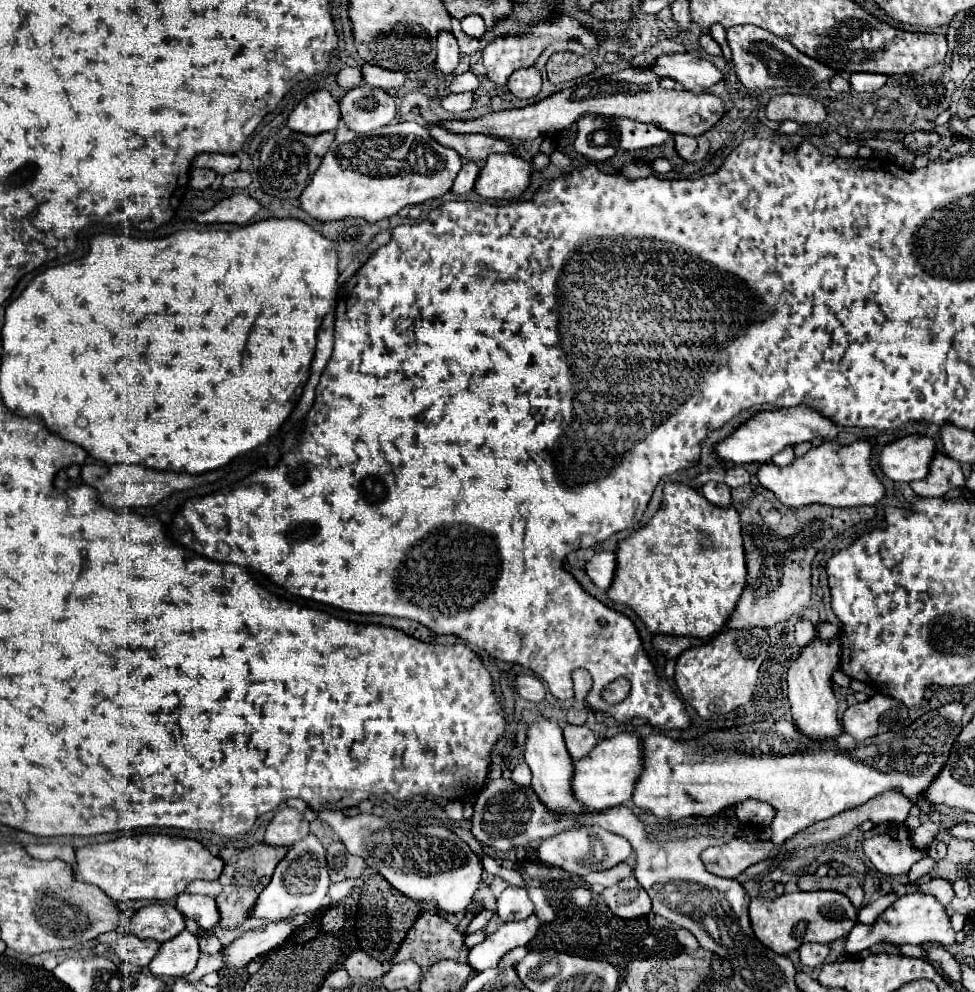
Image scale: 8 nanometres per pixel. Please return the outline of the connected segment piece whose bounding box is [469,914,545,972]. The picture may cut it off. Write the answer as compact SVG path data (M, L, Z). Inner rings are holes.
M531 914L525 920L519 922L507 922L501 924L497 932L487 936L481 944L469 950L469 964L475 972L483 972L487 968L495 968L499 958L507 954L511 948L527 946L541 930L545 922L539 920L535 914Z

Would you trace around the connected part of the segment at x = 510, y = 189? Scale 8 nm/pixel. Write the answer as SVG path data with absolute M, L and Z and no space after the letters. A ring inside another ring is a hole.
M491 154L475 180L475 192L489 200L513 200L529 184L531 164L513 154Z

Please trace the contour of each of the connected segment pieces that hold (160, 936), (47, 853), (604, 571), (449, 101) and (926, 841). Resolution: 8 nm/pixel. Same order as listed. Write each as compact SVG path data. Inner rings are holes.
M151 904L133 914L123 934L135 934L137 938L151 938L157 942L167 942L185 930L185 920L179 910L171 904Z
M29 844L25 850L37 860L63 860L69 864L75 862L75 850L69 844Z
M601 552L595 554L587 562L587 574L593 580L593 584L601 590L609 590L613 578L615 578L615 568L617 568L617 556L615 552Z
M449 94L443 98L441 106L447 110L447 112L453 112L453 114L461 114L461 112L467 112L471 108L471 102L473 102L473 94Z
M931 820L929 822L923 822L917 830L913 830L911 834L911 842L915 848L929 848L935 840L937 840L937 834L941 832L941 826L939 824L933 824Z

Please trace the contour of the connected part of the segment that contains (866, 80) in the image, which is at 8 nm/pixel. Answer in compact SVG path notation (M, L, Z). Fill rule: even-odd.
M851 74L849 84L855 92L873 92L875 88L881 88L885 84L887 76L881 74Z

